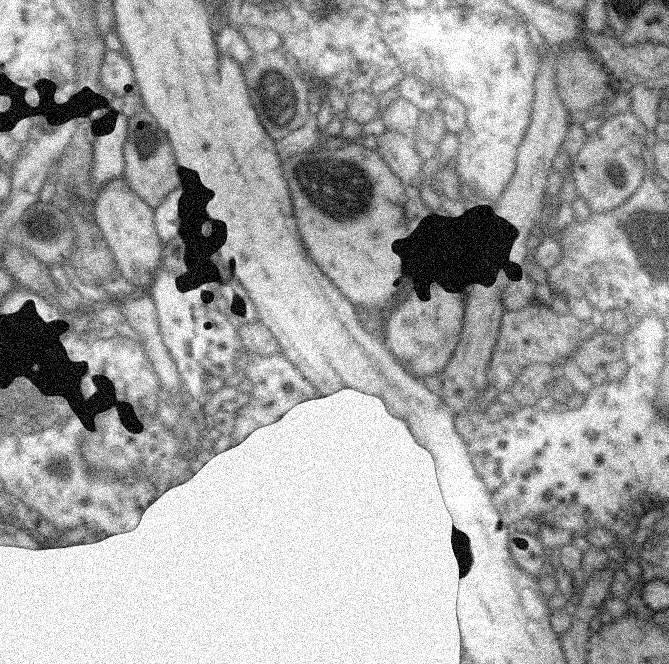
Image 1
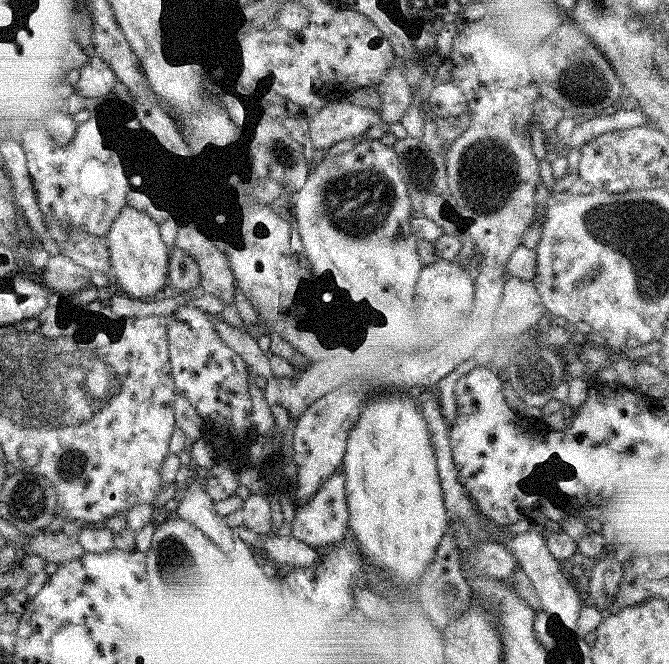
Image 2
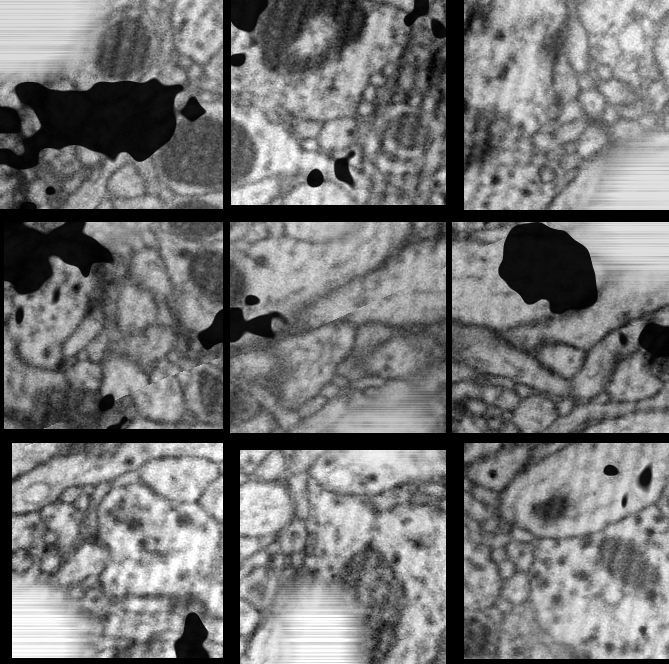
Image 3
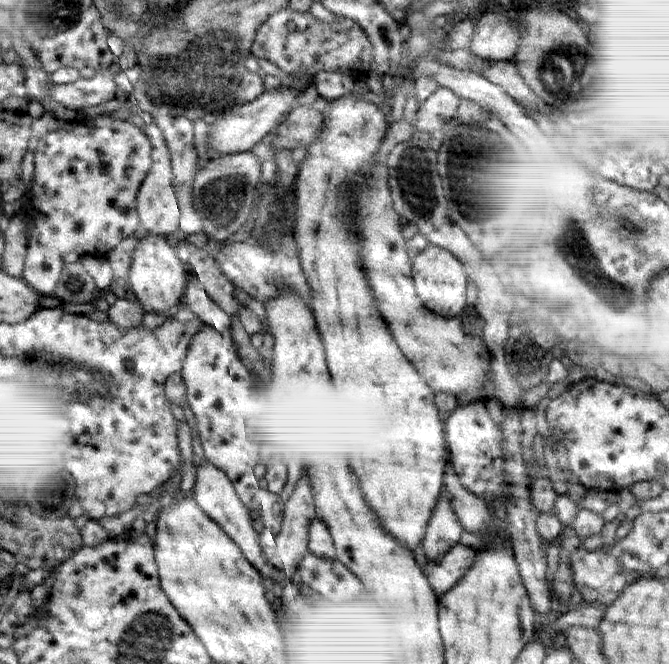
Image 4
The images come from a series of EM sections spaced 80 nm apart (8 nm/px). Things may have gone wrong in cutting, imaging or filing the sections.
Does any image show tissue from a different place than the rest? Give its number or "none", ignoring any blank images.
none

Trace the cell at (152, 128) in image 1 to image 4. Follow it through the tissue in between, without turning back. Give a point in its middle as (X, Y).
(160, 202)

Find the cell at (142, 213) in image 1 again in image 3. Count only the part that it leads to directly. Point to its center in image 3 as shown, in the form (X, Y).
(261, 507)

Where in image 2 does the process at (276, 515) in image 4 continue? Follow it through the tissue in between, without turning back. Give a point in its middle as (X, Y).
(255, 511)

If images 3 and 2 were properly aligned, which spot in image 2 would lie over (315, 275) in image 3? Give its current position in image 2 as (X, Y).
(386, 297)

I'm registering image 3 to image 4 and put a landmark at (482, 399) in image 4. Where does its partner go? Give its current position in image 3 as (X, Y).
(435, 181)

